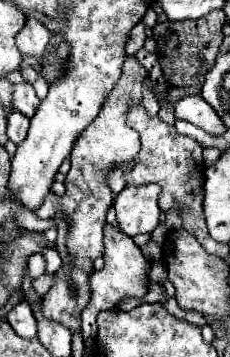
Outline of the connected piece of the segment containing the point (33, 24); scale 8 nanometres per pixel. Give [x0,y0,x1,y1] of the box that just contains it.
[16,18,52,56]

